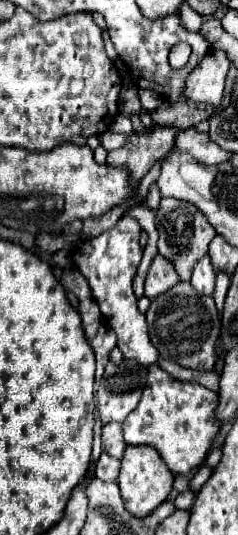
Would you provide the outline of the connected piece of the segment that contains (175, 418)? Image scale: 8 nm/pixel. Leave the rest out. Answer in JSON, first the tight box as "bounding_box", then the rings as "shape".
{"bounding_box":[123,364,221,474],"shape":[[[153,364],[149,366],[149,378],[139,406],[123,422],[123,440],[127,446],[147,444],[155,448],[173,474],[187,474],[205,462],[219,434],[221,426],[215,420],[217,404],[219,398],[215,392],[201,384],[179,382],[161,370],[159,364]]]}

